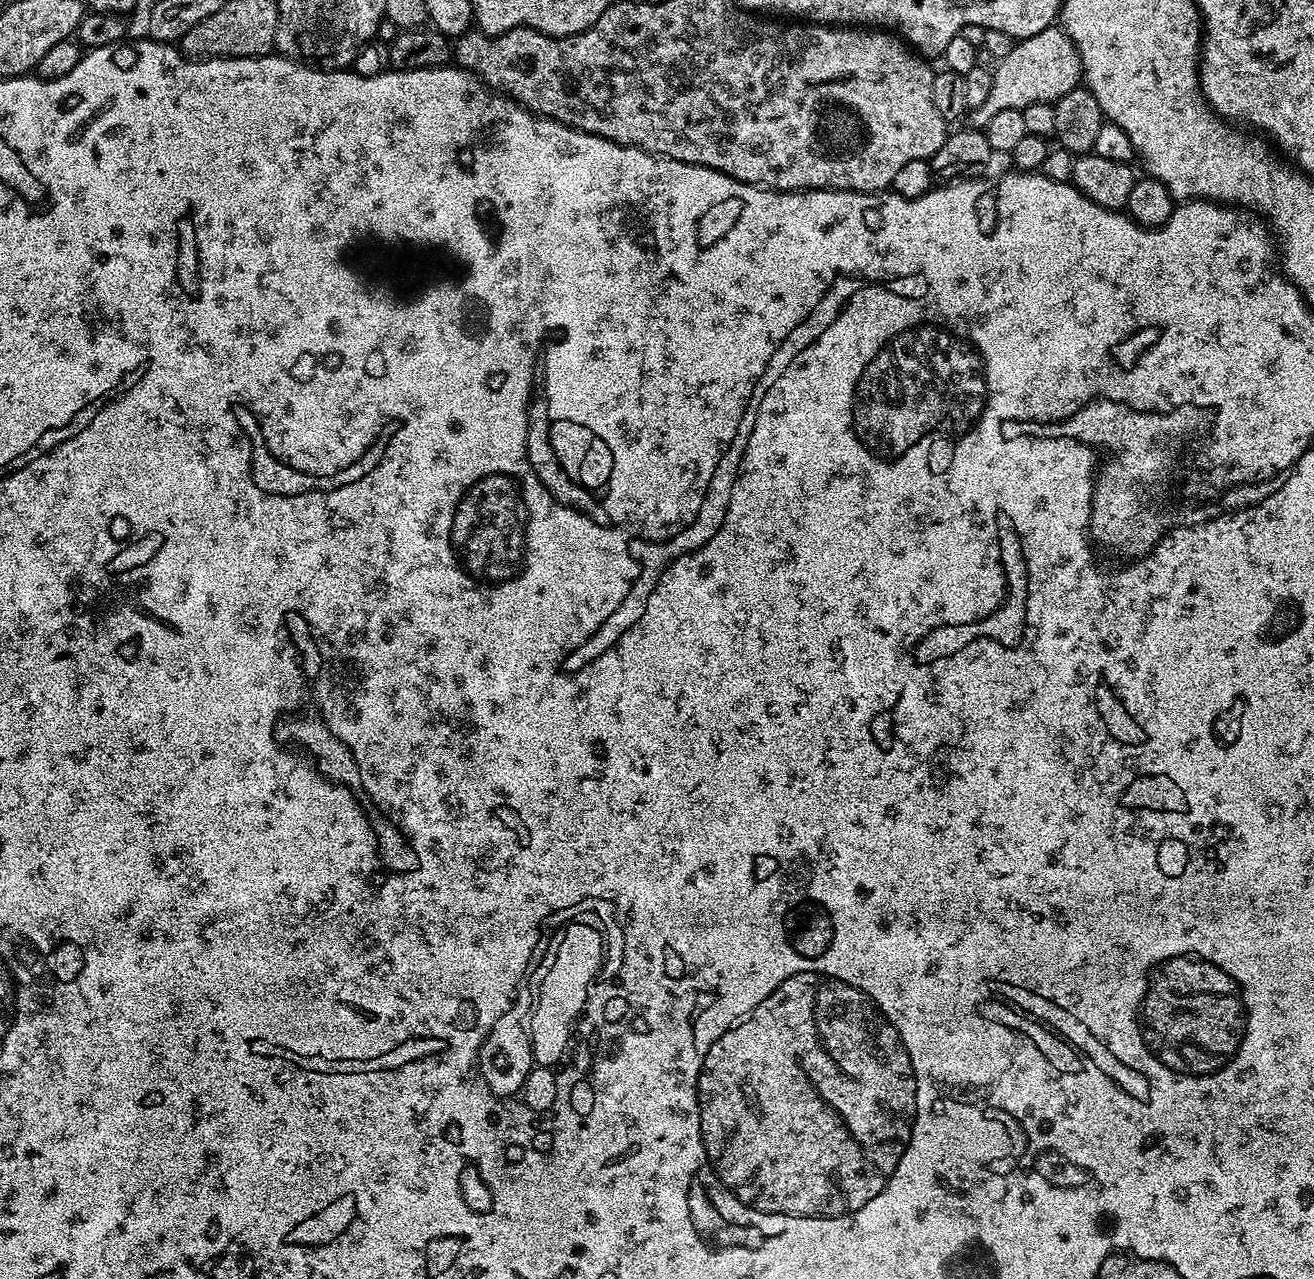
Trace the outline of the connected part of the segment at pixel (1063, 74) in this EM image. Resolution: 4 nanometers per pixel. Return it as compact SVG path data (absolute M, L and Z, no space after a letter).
M1053 26L1025 40L1017 40L1013 43L1010 54L998 60L997 68L992 71L992 85L986 102L971 109L971 127L982 130L990 118L996 117L1001 110L1022 110L1034 102L1052 104L1060 100L1062 94L1070 94L1070 90L1077 88L1081 80L1080 55L1063 28Z

